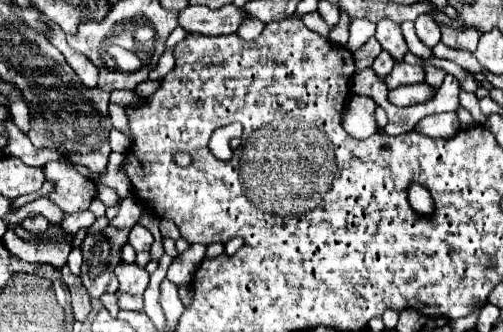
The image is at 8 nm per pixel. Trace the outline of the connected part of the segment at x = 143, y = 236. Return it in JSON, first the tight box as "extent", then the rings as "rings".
{"extent":[128,225,154,253],"rings":[[[134,225],[134,227],[130,229],[128,243],[130,243],[130,245],[134,247],[134,251],[138,253],[138,251],[146,251],[146,249],[150,249],[150,245],[154,243],[154,237],[152,237],[152,233],[150,233],[146,227],[142,227],[142,225]]]}

